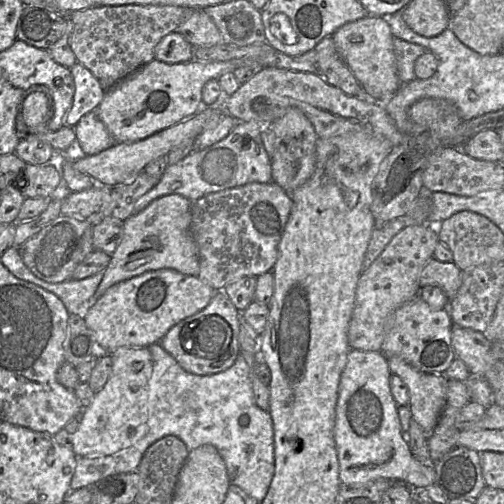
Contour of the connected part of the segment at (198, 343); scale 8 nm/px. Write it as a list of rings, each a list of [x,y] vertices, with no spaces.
[[[216,291],[210,303],[198,313],[173,326],[160,341],[161,346],[187,372],[212,375],[231,368],[241,348],[239,344],[241,312],[224,291]]]

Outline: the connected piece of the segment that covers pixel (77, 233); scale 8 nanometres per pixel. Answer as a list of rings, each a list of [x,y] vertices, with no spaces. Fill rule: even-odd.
[[[60,215],[19,247],[24,264],[38,278],[49,283],[72,279],[78,264],[93,252],[93,225],[85,219]]]

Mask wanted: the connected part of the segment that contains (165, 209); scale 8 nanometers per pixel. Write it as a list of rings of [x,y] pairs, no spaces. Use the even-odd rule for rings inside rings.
[[[166,195],[124,221],[121,242],[111,254],[104,277],[88,301],[88,310],[111,286],[148,271],[172,269],[189,276],[199,275],[199,252],[191,232],[191,206],[192,202],[181,195]]]

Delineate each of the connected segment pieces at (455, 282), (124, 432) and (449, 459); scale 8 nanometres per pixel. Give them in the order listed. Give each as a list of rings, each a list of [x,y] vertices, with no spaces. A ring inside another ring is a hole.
[[[431,258],[423,268],[419,284],[420,287],[436,286],[441,288],[449,300],[458,292],[462,283],[462,270],[454,262],[440,262]]]
[[[120,347],[111,354],[112,373],[104,387],[80,415],[78,430],[72,434],[77,457],[111,455],[135,445],[148,431],[149,380],[153,359],[147,347]]]
[[[456,446],[432,463],[436,483],[452,498],[474,501],[486,484],[479,463],[479,452]]]

